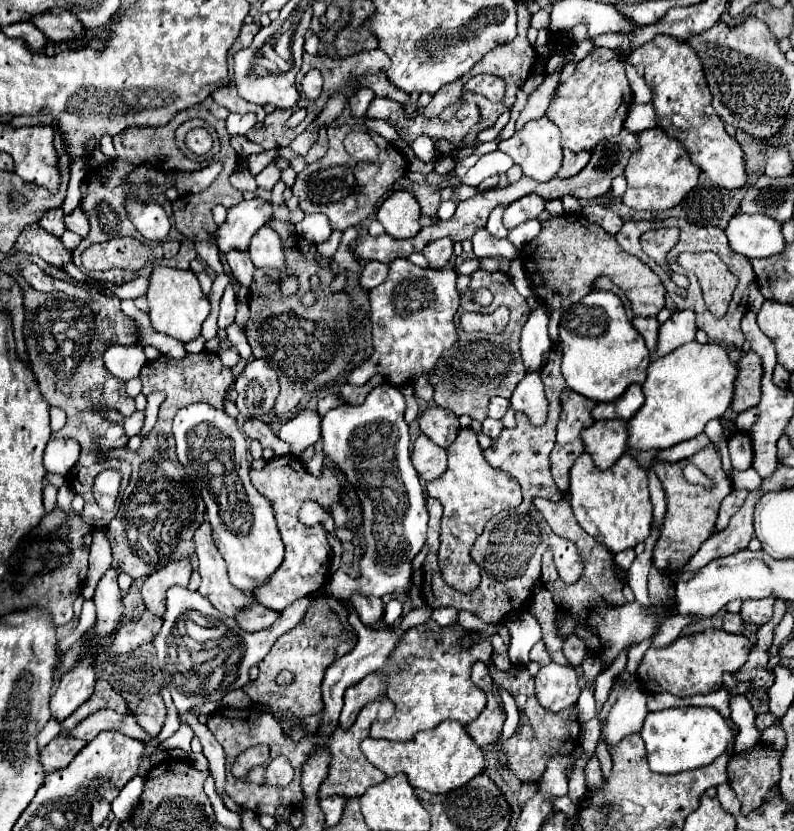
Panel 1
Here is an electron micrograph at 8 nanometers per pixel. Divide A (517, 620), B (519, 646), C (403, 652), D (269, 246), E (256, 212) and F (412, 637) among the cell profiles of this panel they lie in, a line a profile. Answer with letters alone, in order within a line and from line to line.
A B
C F
D
E

